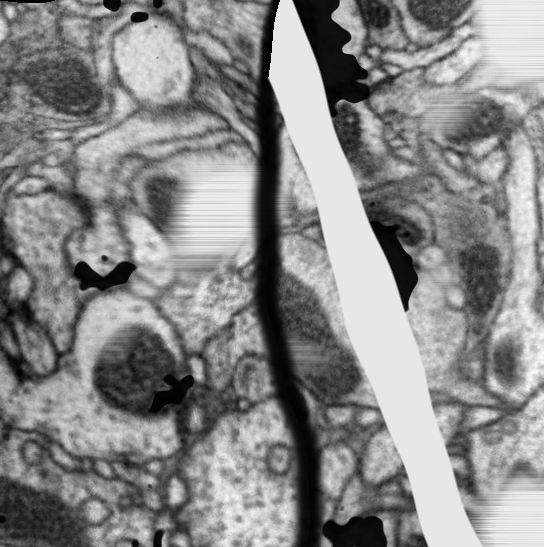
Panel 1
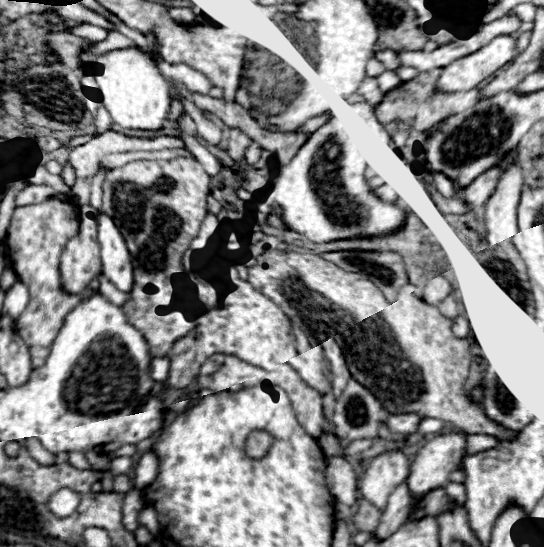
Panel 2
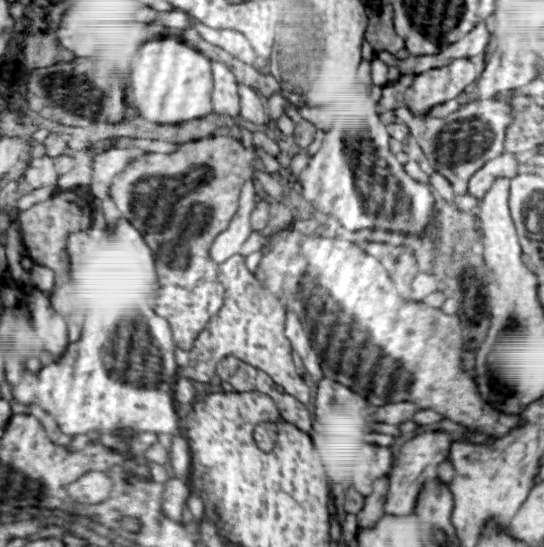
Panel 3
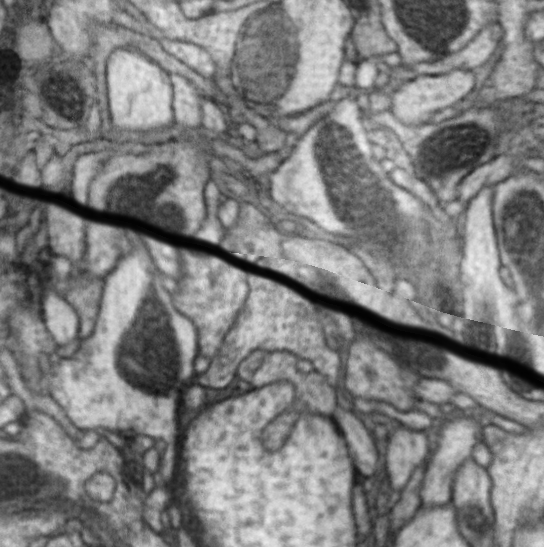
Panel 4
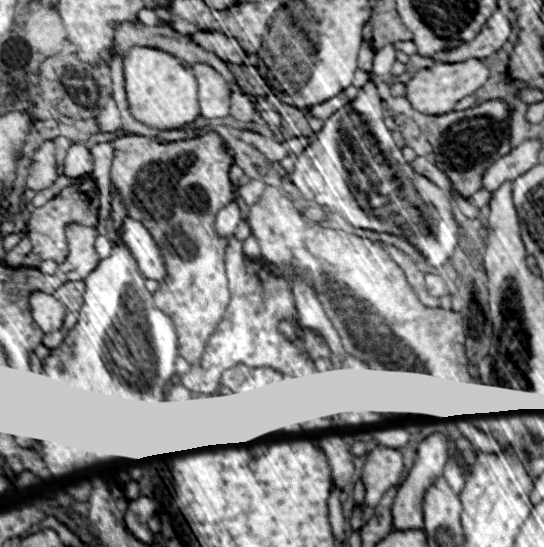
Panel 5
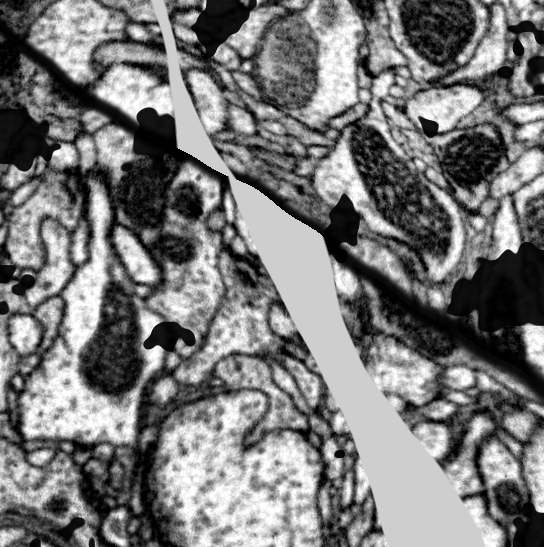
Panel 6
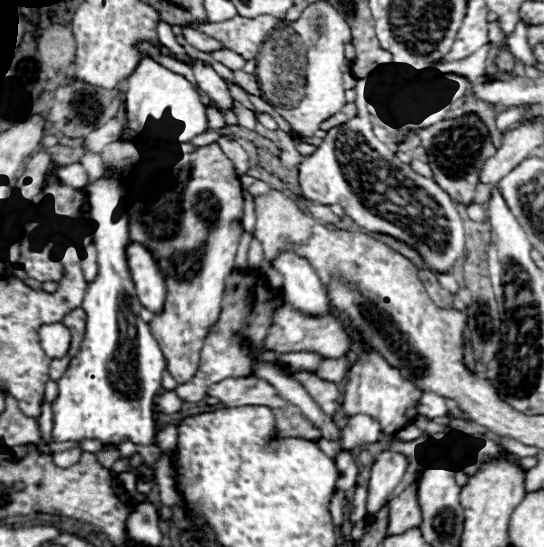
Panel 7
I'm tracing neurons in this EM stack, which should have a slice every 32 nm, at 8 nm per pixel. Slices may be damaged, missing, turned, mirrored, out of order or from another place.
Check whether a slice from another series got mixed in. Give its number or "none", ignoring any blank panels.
none

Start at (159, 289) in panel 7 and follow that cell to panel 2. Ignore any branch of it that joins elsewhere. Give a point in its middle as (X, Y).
(116, 261)

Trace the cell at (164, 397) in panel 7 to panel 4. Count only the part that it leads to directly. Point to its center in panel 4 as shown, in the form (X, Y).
(193, 397)

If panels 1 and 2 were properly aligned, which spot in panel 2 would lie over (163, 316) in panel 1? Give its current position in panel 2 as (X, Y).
(128, 322)

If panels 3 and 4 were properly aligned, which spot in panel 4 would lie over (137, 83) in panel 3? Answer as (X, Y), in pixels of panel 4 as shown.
(111, 86)

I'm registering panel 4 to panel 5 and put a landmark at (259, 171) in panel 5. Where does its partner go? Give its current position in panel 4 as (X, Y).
(234, 188)

